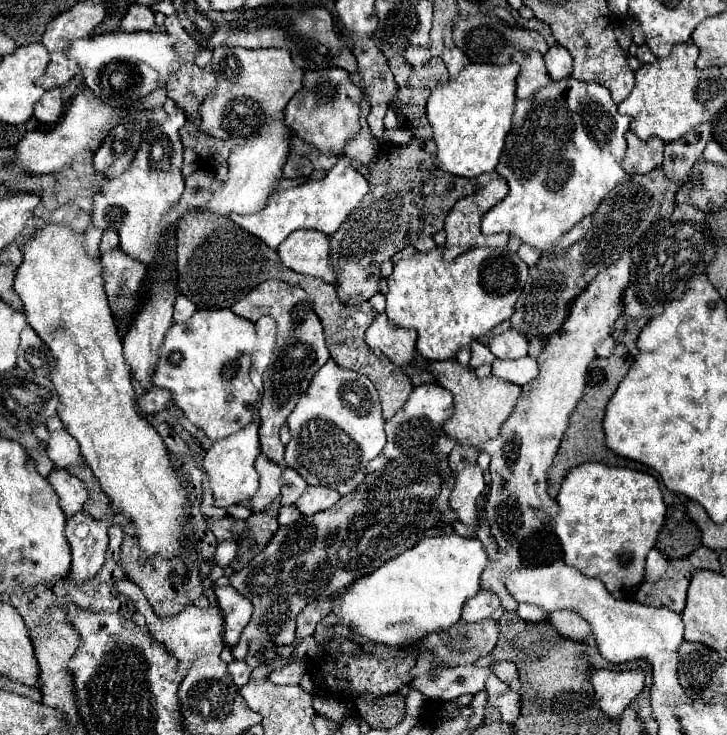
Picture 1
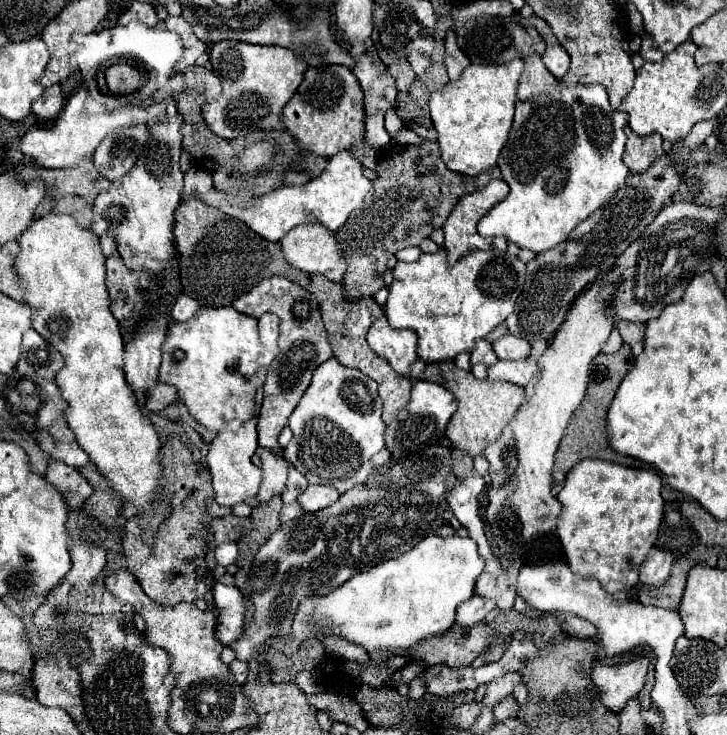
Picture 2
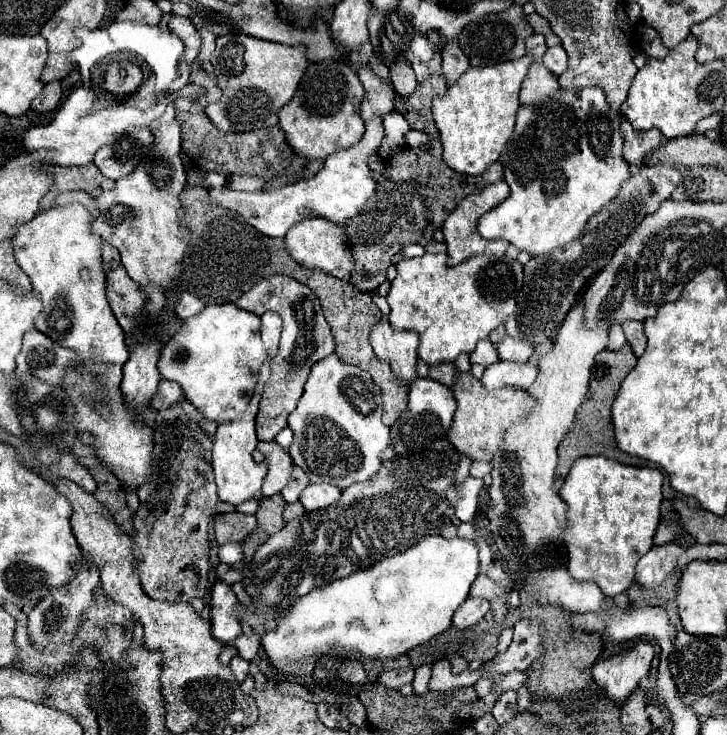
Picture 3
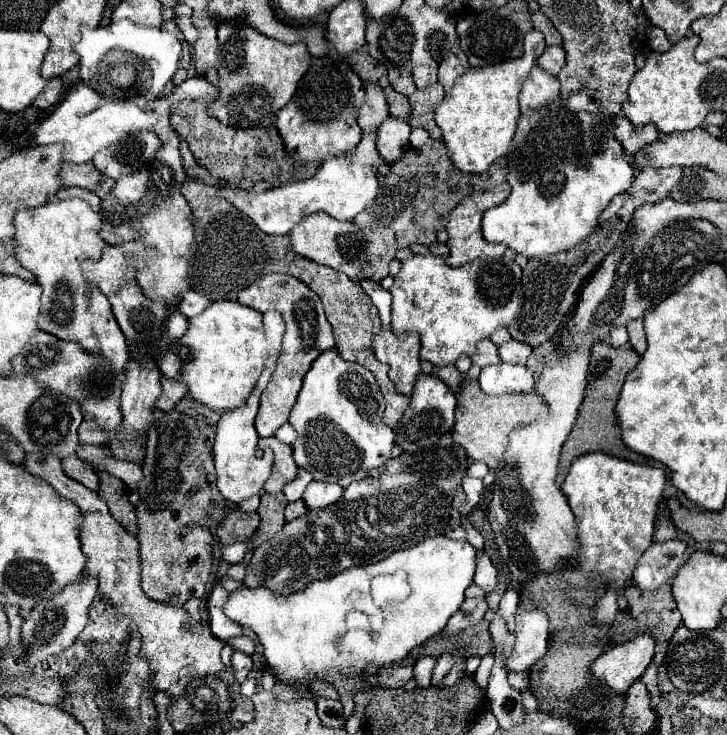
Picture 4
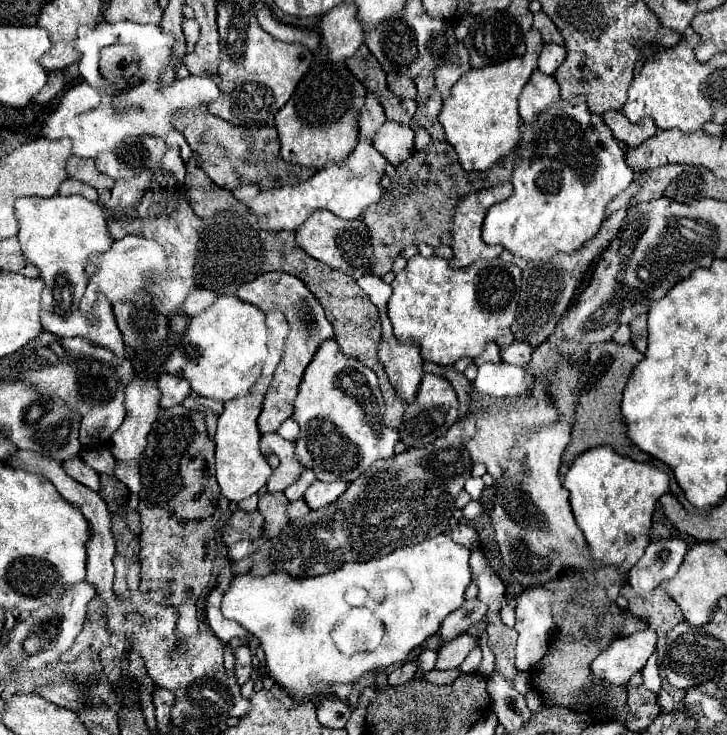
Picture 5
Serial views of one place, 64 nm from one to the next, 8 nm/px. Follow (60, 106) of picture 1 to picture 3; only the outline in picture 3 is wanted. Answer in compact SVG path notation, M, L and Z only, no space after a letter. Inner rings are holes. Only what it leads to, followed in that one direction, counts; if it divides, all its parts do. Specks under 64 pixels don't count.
M50 82L44 86L42 94L38 98L34 98L32 102L32 110L36 112L52 112L60 106L60 100L62 100L62 88L60 88L60 82Z

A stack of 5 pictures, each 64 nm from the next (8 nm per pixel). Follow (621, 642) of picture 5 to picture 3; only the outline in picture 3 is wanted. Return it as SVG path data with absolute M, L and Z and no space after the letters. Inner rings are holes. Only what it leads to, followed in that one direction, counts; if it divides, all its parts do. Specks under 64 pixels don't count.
M638 642L632 650L624 654L616 654L608 660L596 662L592 666L592 678L602 690L606 690L606 696L614 704L622 704L648 674L652 658L652 644Z

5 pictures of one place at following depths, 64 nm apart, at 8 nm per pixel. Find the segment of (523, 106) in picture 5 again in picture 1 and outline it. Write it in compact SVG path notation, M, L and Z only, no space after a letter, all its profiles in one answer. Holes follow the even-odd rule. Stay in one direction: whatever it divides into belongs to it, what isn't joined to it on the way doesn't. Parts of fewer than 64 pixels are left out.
M520 50L512 56L512 62L516 62L520 66L520 74L518 74L518 98L528 98L532 96L536 90L540 90L542 86L546 86L550 82L550 76L546 72L544 66L544 58L540 52L526 52Z

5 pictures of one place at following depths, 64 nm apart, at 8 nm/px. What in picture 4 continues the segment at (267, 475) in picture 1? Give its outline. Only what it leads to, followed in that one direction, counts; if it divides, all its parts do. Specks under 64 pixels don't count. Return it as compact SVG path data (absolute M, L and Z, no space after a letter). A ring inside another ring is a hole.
M274 436L262 438L258 442L258 448L262 448L262 450L270 448L274 452L274 468L272 468L270 478L264 484L264 490L268 494L278 494L290 480L294 480L294 476L298 472L298 466L292 460L292 448L278 442Z

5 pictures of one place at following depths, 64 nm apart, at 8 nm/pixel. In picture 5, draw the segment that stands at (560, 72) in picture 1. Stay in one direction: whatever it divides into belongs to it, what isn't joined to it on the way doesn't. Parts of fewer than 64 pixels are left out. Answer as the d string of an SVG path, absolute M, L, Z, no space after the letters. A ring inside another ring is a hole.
M546 44L540 58L538 58L538 70L544 74L554 74L558 70L558 66L564 62L564 58L566 58L564 46Z

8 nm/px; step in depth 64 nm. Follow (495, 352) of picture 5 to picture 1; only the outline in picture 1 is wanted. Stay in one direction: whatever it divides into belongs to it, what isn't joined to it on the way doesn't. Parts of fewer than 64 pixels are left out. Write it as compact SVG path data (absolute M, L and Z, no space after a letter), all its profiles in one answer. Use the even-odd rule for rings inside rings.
M472 342L470 344L470 350L472 350L472 358L470 358L470 366L476 368L480 364L492 364L496 358L490 354L488 346L482 344L482 342Z

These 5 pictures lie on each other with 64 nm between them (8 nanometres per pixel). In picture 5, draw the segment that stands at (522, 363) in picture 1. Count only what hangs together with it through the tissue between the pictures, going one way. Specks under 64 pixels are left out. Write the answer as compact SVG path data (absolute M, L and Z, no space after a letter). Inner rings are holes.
M482 364L474 386L486 396L522 396L530 390L532 376L522 366L512 364Z

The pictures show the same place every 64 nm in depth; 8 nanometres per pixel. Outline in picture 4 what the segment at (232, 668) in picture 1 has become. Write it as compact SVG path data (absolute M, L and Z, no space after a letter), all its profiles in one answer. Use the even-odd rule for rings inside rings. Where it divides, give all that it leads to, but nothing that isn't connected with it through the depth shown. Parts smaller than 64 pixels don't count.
M236 650L236 652L232 654L232 668L234 668L236 680L238 680L238 682L244 682L246 676L248 676L248 672L250 672L250 668L252 668L252 658Z

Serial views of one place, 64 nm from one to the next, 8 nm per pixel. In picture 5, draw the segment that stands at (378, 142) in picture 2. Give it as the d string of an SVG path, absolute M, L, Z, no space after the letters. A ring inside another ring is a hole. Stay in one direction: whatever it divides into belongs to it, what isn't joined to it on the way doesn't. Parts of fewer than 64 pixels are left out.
M360 140L354 152L342 162L342 164L328 164L320 168L312 178L296 184L296 186L284 186L260 192L256 198L246 200L244 204L252 214L256 214L262 230L296 230L314 210L330 210L332 214L354 220L360 218L362 212L376 204L382 196L380 180L384 176L386 158L372 146L370 140Z

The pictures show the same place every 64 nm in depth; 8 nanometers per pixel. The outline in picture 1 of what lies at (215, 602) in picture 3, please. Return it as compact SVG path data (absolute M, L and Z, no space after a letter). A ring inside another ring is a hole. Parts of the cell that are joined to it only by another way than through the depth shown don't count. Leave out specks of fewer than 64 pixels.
M216 586L216 596L218 596L218 608L224 618L224 642L228 646L234 646L244 626L252 618L252 602L242 594L238 594L232 586L226 588Z

